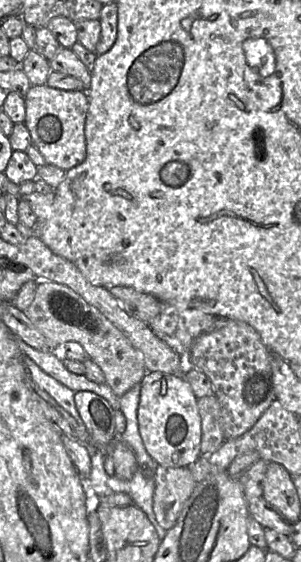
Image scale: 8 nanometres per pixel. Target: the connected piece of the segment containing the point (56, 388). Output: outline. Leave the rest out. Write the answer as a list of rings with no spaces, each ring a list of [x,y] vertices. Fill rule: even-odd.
[[[24,355],[24,365],[26,372],[30,375],[32,381],[48,393],[59,406],[68,412],[76,420],[79,426],[85,427],[75,407],[74,392],[45,373],[26,355]]]

